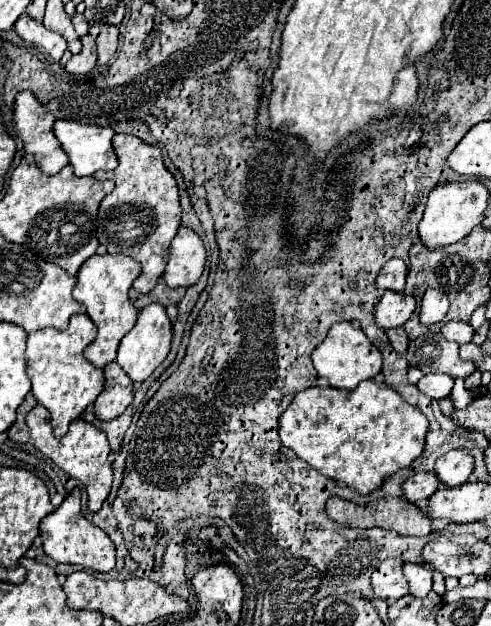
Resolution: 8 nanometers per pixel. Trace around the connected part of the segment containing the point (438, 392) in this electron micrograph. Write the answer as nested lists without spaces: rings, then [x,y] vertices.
[[[428,374],[418,382],[418,388],[432,400],[442,400],[446,396],[450,396],[454,386],[454,380],[448,374]]]

